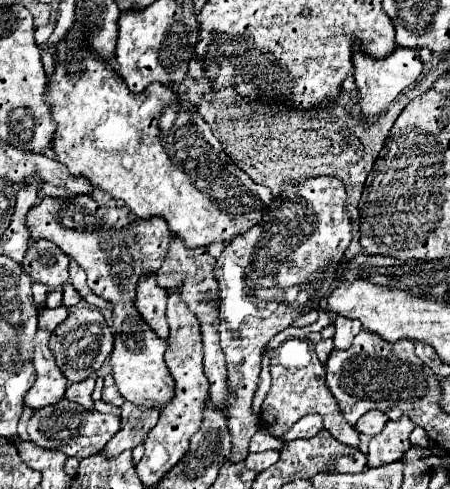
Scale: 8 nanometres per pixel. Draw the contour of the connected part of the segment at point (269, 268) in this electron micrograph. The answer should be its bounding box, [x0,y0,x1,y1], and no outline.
[214,177,352,461]

